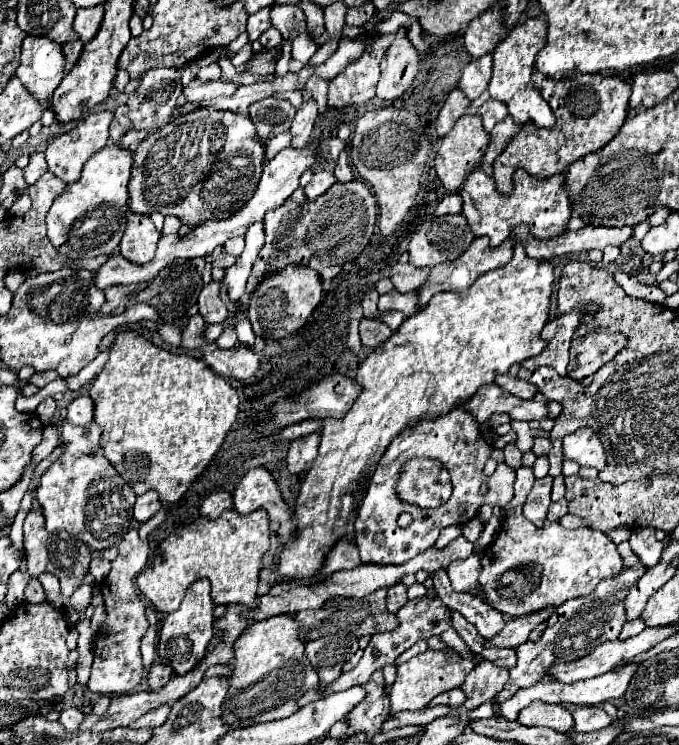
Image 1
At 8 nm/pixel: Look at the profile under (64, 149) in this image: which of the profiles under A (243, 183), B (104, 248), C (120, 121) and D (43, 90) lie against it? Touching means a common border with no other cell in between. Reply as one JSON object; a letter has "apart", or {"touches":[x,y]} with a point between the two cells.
{"A":"apart","B":{"touches":[85,163]},"C":{"touches":[109,127]},"D":"apart"}

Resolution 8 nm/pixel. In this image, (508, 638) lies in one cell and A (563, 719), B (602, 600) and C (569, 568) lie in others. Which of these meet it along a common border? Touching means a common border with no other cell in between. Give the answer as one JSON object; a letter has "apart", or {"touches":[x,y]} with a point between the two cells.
{"A":"apart","B":{"touches":[522,644]},"C":{"touches":[537,611]}}

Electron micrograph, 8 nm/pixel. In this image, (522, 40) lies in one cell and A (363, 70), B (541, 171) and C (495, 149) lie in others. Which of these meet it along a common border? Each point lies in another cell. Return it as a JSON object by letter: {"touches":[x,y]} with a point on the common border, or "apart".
{"A":"apart","B":{"touches":[539,91]},"C":{"touches":[514,120]}}

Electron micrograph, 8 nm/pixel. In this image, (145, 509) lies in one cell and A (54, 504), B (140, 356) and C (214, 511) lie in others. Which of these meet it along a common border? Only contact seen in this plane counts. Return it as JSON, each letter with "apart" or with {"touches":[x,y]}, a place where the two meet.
{"A":{"touches":[133,507]},"B":{"touches":[152,491]},"C":"apart"}

